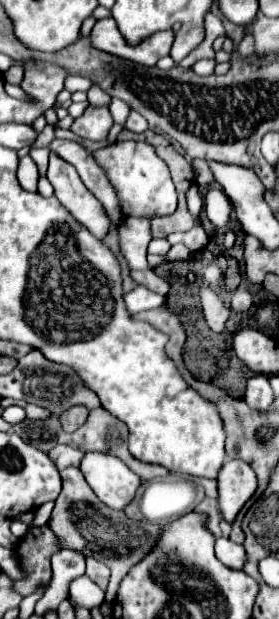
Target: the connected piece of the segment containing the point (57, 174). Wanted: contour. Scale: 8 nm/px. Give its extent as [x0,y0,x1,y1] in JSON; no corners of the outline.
[47,154,111,240]

